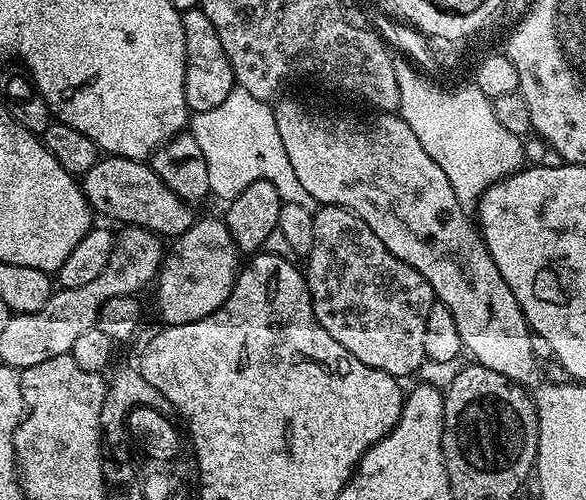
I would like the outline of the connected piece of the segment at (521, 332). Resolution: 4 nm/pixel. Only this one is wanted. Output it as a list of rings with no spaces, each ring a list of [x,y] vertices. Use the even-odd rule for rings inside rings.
[[[281,101],[272,109],[276,131],[280,131],[280,143],[284,143],[284,151],[288,151],[288,163],[292,163],[292,171],[296,171],[296,179],[300,179],[304,191],[308,191],[319,206],[340,205],[364,219],[364,223],[376,231],[376,239],[380,239],[396,259],[416,267],[416,271],[428,279],[435,298],[446,305],[448,311],[452,311],[452,319],[456,319],[463,350],[471,353],[477,364],[502,373],[509,381],[530,387],[540,368],[532,351],[532,330],[516,303],[516,295],[512,295],[508,283],[504,283],[481,232],[471,218],[471,222],[466,218],[467,210],[456,199],[448,175],[444,175],[440,163],[420,147],[416,131],[412,131],[397,112],[378,111],[371,121],[361,121],[358,117],[325,117],[305,109],[298,101]]]

